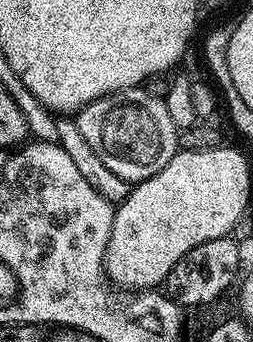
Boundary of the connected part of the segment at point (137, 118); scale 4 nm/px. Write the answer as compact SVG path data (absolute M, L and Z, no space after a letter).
M143 88L121 89L109 97L100 97L84 106L75 114L78 131L82 131L86 143L122 179L130 183L150 179L178 151L178 131L166 111L163 100L152 93L143 93Z

